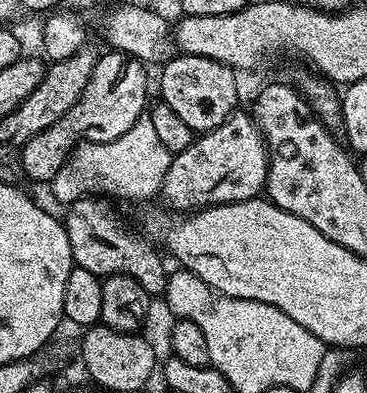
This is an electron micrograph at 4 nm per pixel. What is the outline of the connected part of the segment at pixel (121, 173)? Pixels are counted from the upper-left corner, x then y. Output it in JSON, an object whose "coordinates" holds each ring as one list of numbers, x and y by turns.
{"coordinates":[[143,116,128,132,109,143,81,141,50,183,55,196,63,204,71,204,79,198,100,192,96,190,140,202,143,198,154,197,155,194,157,197,163,191,172,156,156,135,154,124,150,124,147,116]]}

